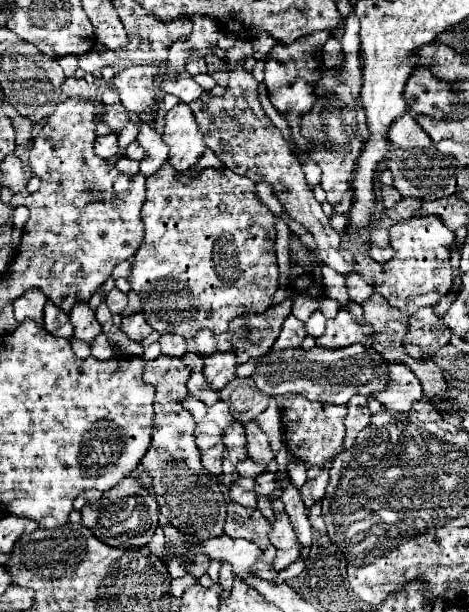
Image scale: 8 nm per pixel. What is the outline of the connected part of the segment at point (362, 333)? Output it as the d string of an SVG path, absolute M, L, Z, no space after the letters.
M341 308L333 320L327 320L327 330L321 338L317 338L317 346L325 348L343 348L349 344L373 344L375 330L371 324L359 324L355 322L353 314L347 308Z

